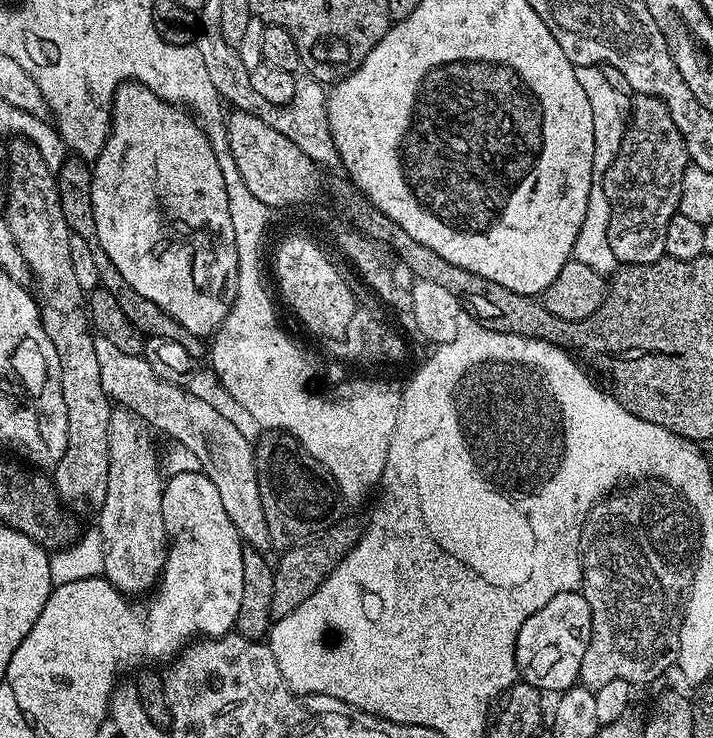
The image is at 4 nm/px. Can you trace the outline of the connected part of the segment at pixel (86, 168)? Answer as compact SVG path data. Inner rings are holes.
M68 158L61 165L59 171L55 173L55 178L58 198L62 202L62 214L66 218L66 226L69 233L78 238L86 238L86 242L92 245L100 287L109 288L112 291L118 298L122 310L126 310L126 318L130 318L130 322L134 322L136 329L139 332L143 332L145 337L161 336L162 338L174 338L174 342L182 342L182 346L186 346L186 350L190 350L192 356L197 358L203 357L203 352L204 355L206 352L205 341L201 337L187 332L178 322L171 320L162 309L154 306L154 302L150 302L150 298L142 298L142 294L138 294L138 290L130 287L126 282L126 278L122 278L122 274L118 274L114 262L110 262L110 258L102 250L102 246L96 243L94 206L92 205L92 168L89 161L79 158Z

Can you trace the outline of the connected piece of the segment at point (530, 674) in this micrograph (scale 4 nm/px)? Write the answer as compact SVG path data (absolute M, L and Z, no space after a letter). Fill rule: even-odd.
M583 591L559 592L542 606L518 630L516 670L523 683L534 686L541 694L563 694L580 679L582 658L592 641L592 607Z

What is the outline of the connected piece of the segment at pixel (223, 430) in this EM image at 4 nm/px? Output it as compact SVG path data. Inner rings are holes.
M96 336L96 353L102 390L106 390L113 405L139 416L149 429L165 432L170 439L185 444L187 455L200 463L197 464L199 471L214 482L218 498L222 498L222 506L226 506L226 514L241 541L257 550L271 549L272 539L262 510L262 494L258 490L253 441L243 436L230 417L223 417L214 406L196 398L187 387L160 380L143 355L122 354L118 346L101 336Z

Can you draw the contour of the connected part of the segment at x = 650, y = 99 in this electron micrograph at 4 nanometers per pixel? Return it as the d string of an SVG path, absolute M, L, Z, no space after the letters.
M650 94L633 95L630 100L628 128L618 146L618 154L614 162L610 162L610 166L602 172L606 202L610 202L610 250L614 250L617 265L649 264L665 259L666 226L670 218L674 218L680 211L683 176L689 165L686 142L678 126L674 126L674 118L666 102Z

